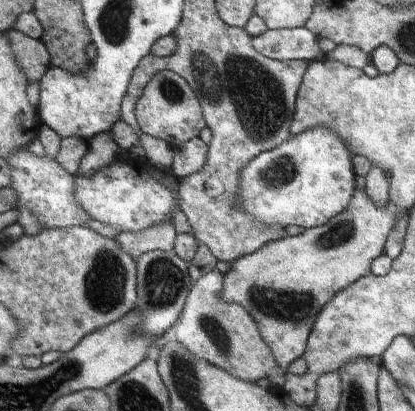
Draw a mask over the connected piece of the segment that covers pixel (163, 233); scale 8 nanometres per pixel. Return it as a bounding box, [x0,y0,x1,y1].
[113,222,176,261]

